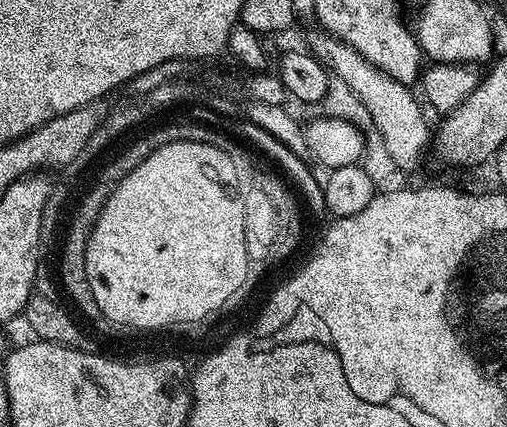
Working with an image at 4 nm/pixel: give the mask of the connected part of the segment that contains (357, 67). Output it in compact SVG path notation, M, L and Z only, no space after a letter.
M321 29L315 31L308 44L309 50L322 60L335 80L348 85L348 89L363 103L364 109L370 114L373 128L383 139L397 170L402 173L416 170L422 163L422 154L431 146L432 127L426 124L426 115L410 92L413 90L407 84L388 77L388 73L364 61L364 57L360 57L356 49L352 49L335 35L328 35Z

